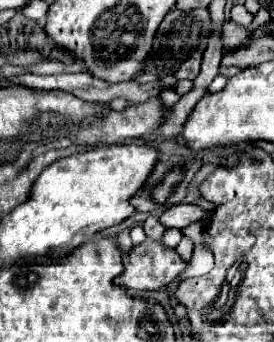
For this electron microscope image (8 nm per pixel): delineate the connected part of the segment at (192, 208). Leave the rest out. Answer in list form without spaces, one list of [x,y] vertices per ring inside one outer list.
[[[178,203],[176,207],[166,209],[158,219],[164,227],[176,227],[176,229],[184,229],[186,225],[202,219],[204,211],[196,205],[186,205],[186,203]]]

